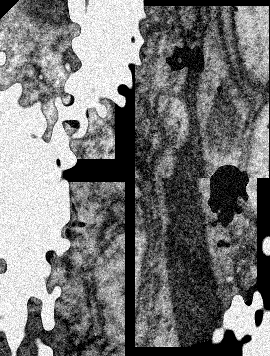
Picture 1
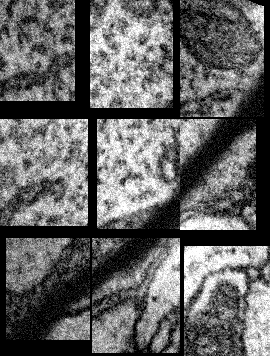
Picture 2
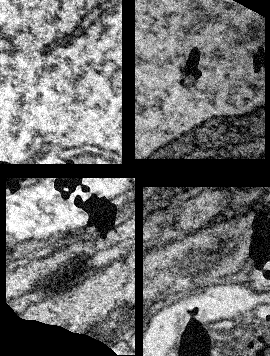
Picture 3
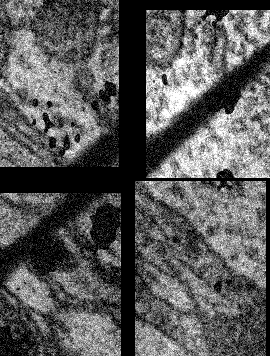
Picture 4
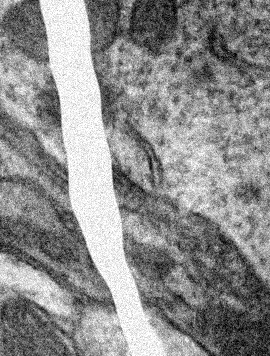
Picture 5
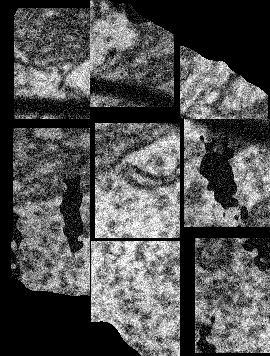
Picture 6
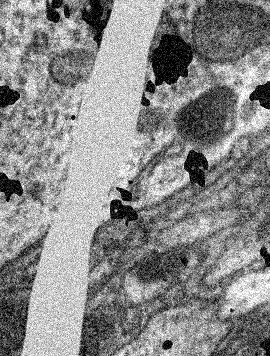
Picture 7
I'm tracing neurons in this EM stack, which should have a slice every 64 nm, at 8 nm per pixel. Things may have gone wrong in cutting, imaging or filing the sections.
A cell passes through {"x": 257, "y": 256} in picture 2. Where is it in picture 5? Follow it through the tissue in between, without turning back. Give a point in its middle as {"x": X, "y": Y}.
{"x": 1, "y": 270}

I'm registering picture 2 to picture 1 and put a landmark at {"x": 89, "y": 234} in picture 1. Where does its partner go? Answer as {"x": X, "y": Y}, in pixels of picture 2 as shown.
{"x": 175, "y": 124}

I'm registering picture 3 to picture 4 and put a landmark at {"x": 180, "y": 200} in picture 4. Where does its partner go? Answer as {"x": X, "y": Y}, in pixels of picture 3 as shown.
{"x": 188, "y": 119}

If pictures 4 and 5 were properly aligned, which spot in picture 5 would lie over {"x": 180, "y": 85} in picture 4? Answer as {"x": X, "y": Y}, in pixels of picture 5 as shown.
{"x": 165, "y": 52}

